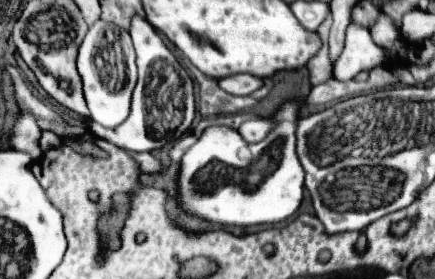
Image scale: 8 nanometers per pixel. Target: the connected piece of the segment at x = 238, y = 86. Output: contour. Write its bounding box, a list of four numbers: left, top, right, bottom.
[226,74,262,96]

